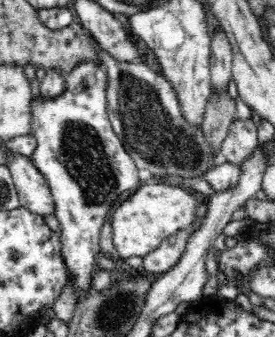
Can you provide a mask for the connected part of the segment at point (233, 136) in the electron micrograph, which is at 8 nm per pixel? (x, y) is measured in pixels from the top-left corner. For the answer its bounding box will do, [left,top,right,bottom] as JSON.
[221,119,258,166]

